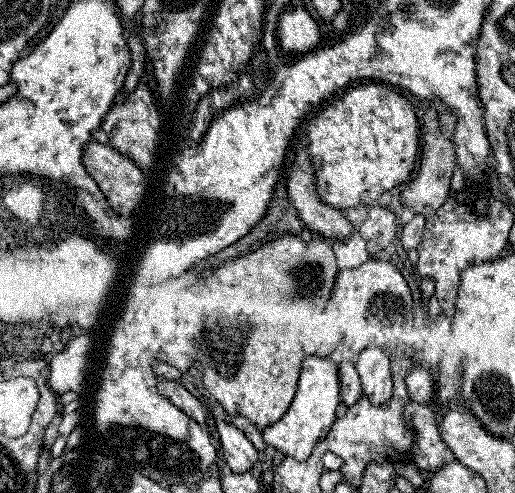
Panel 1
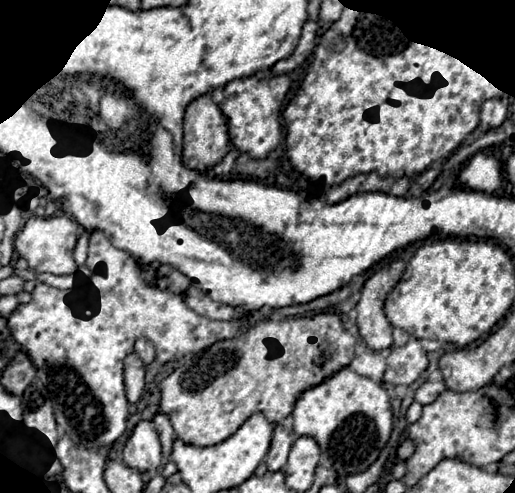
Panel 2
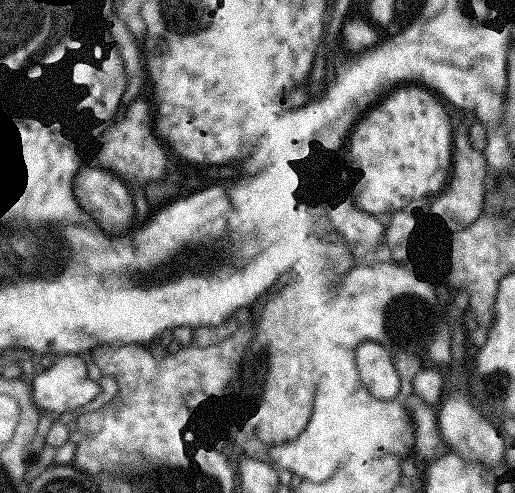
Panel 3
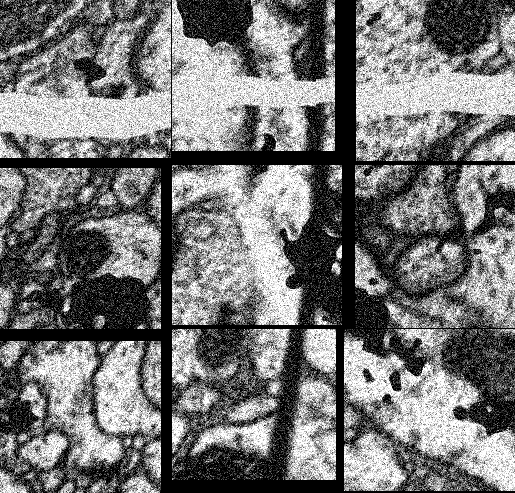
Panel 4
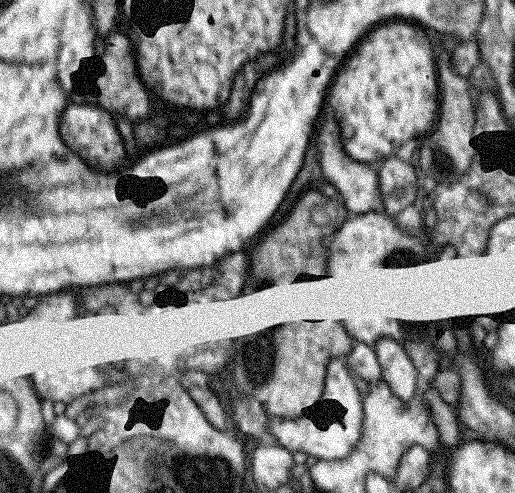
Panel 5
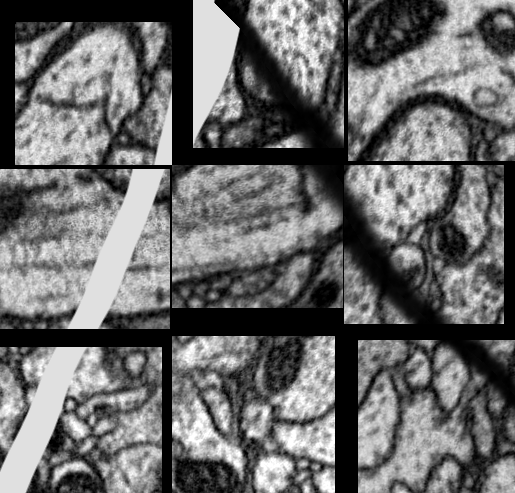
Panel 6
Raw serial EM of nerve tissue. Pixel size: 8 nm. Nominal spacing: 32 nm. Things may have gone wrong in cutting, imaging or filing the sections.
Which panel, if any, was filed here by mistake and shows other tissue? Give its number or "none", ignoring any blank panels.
none

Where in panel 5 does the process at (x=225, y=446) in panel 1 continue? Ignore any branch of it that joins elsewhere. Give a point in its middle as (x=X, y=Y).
(x=272, y=465)

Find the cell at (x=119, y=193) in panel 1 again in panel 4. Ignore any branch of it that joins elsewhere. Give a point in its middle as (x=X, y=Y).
(x=433, y=260)

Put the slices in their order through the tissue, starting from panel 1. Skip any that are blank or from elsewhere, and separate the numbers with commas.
1, 2, 3, 4, 5, 6

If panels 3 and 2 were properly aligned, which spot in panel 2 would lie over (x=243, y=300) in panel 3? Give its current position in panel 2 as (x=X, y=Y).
(x=250, y=301)

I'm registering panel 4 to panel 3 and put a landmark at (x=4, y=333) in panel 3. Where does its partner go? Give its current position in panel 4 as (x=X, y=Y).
(x=466, y=455)

